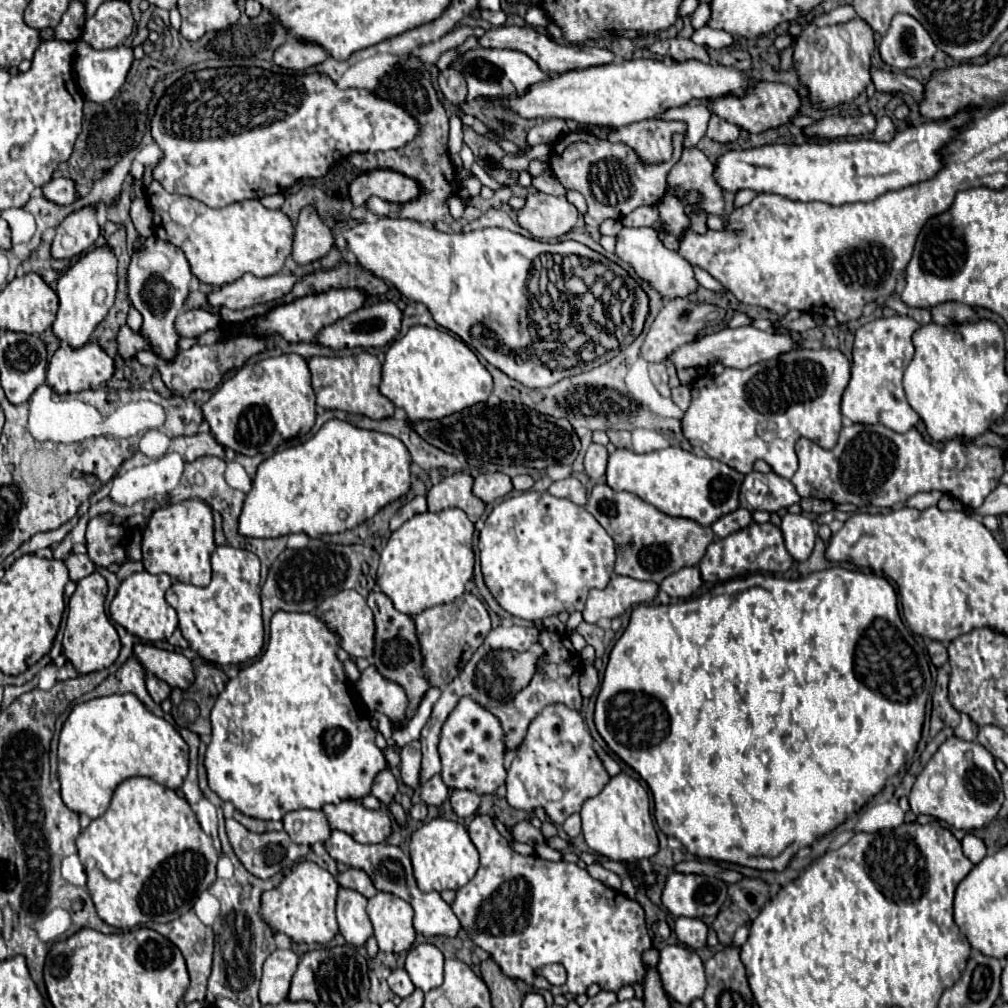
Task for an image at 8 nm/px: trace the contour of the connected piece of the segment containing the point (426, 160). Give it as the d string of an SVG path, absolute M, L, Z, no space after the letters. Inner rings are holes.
M410 54L404 62L400 62L400 66L396 70L392 70L388 76L384 76L380 80L374 94L378 98L386 98L386 100L402 106L404 110L408 110L410 116L414 116L420 122L422 130L416 134L416 138L412 142L408 142L406 146L402 146L398 150L350 154L348 162L354 164L362 172L368 172L374 168L388 168L388 170L400 172L408 178L414 178L418 182L422 194L418 194L418 198L414 198L410 204L374 204L374 206L368 206L368 210L376 216L410 218L410 220L416 220L422 224L432 224L436 220L450 222L452 216L450 216L444 200L446 200L446 196L450 196L458 190L458 182L456 182L454 164L448 154L448 116L446 116L442 102L436 96L428 66L416 54Z

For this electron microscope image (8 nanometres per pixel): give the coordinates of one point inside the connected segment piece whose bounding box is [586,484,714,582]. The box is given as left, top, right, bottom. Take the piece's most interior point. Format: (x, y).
(650, 545)

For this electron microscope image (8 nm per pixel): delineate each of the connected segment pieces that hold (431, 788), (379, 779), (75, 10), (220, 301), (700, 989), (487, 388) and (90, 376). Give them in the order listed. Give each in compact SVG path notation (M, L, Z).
M440 774L432 776L428 782L422 784L420 788L420 800L426 802L428 806L440 806L444 800L448 798L448 788L446 784L442 782Z
M386 768L386 770L382 770L382 772L376 774L374 784L372 784L372 794L374 794L382 804L388 804L388 802L394 798L396 788L398 788L396 778L394 778L392 772Z
M72 2L70 8L66 10L66 14L62 16L62 22L56 28L56 36L58 40L78 40L78 36L82 34L84 28L84 6L82 2Z
M244 274L240 280L214 290L208 296L208 302L212 306L226 306L232 310L242 310L254 304L280 300L284 294L288 294L294 288L296 282L300 282L300 278L294 274L290 276L274 274L268 278L256 278L252 274Z
M664 946L660 950L658 974L664 990L684 1006L688 1006L694 998L702 998L704 994L704 964L696 952L684 946Z
M412 326L386 352L380 392L402 408L412 422L438 420L466 406L486 402L492 392L492 376L460 338L438 328Z
M88 342L86 346L74 350L68 344L60 344L60 348L54 352L52 360L48 362L48 370L46 370L46 384L56 392L56 394L76 394L80 390L88 390L88 388L98 388L98 384L106 382L110 376L114 374L114 362L110 356L106 356L106 352L94 344Z

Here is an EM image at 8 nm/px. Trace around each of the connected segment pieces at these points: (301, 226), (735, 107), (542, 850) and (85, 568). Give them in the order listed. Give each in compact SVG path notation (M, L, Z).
M304 208L296 222L296 234L292 244L292 258L296 264L306 266L324 258L332 250L334 238L330 228L318 218L314 208Z
M754 82L754 90L742 98L730 94L730 96L712 100L712 112L716 116L726 118L728 122L734 122L738 128L746 132L754 132L754 134L792 122L792 118L798 116L800 106L802 106L802 98L798 96L798 92L794 92L786 84L776 84L776 82Z
M536 844L534 846L534 852L538 854L538 856L542 856L544 860L560 860L562 858L562 854L560 852L556 852L556 850L552 850L548 844Z
M70 554L66 566L70 570L70 580L74 580L74 582L78 582L78 580L82 580L94 572L94 564L84 554Z

